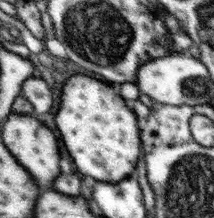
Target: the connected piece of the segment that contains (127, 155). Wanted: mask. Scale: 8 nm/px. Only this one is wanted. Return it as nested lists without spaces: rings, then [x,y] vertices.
[[[72,74],[59,91],[60,104],[55,113],[57,131],[75,169],[95,181],[117,183],[131,173],[139,155],[139,135],[135,127],[135,115],[123,105],[123,101],[101,81],[83,75]]]

